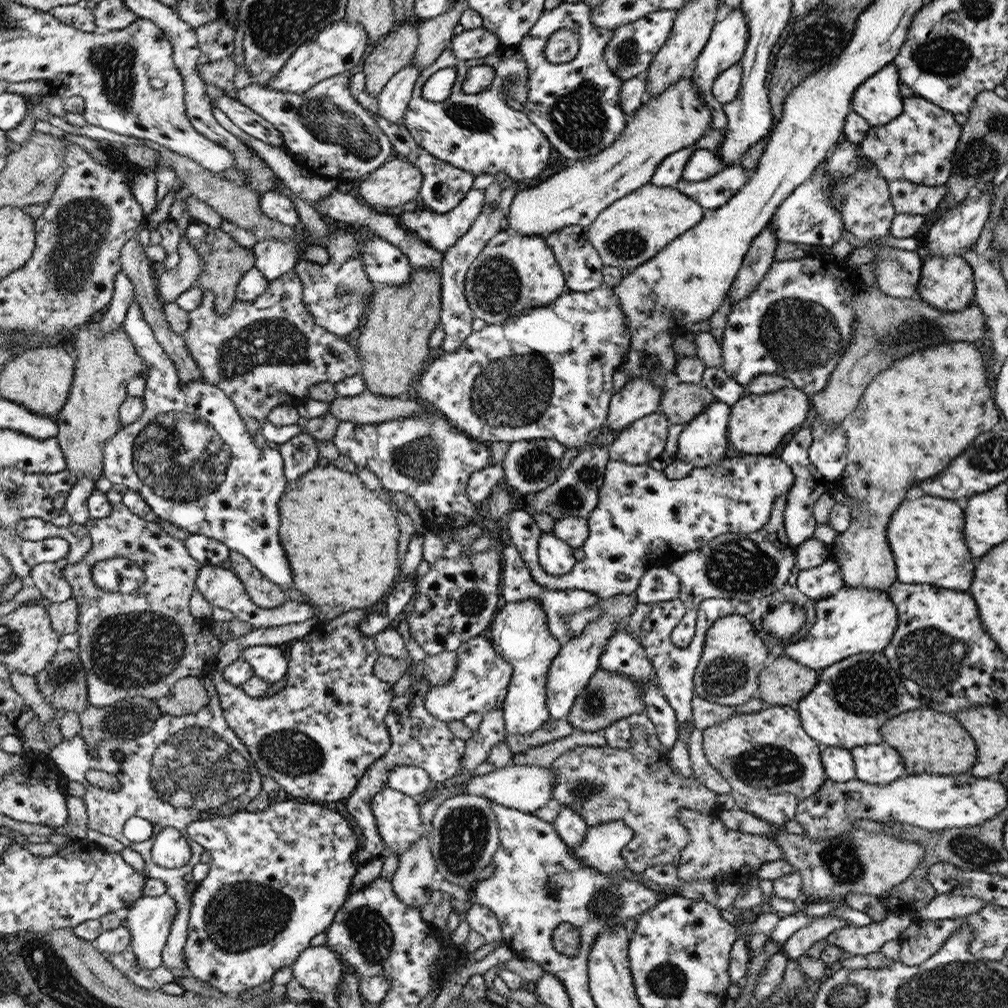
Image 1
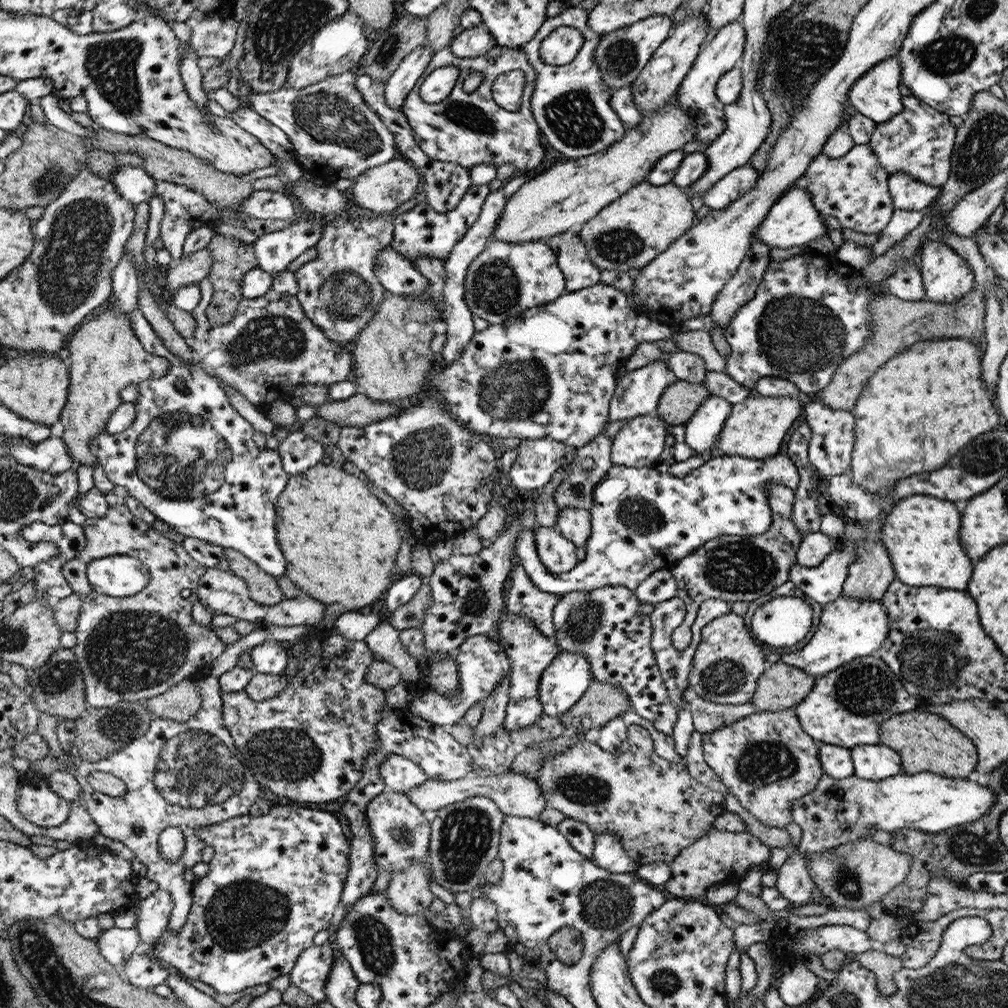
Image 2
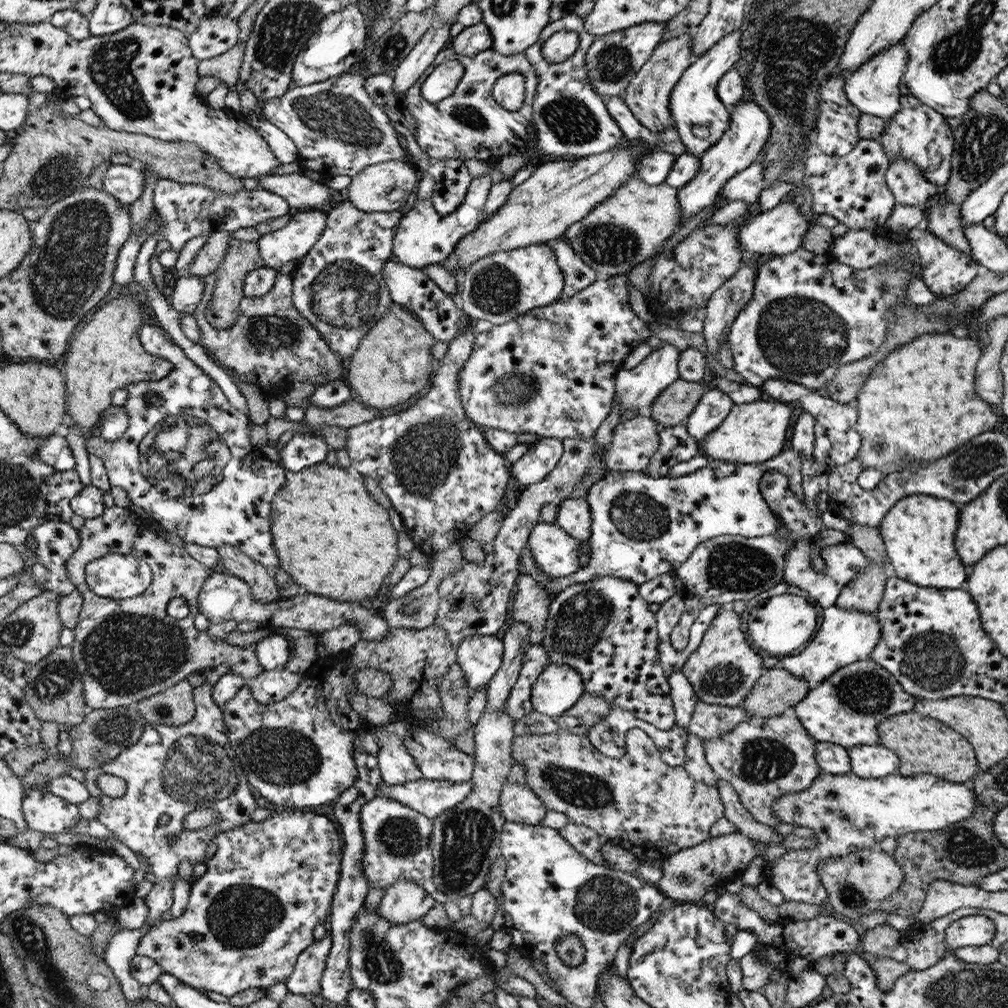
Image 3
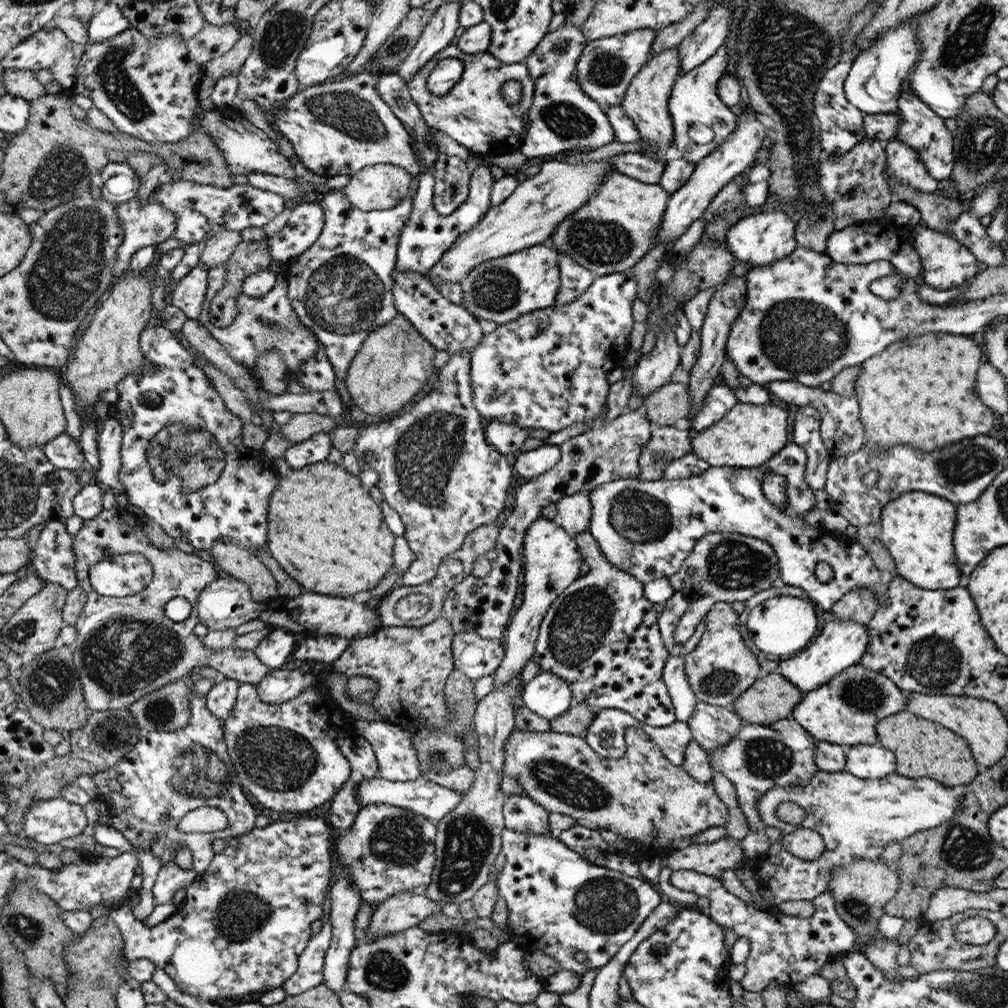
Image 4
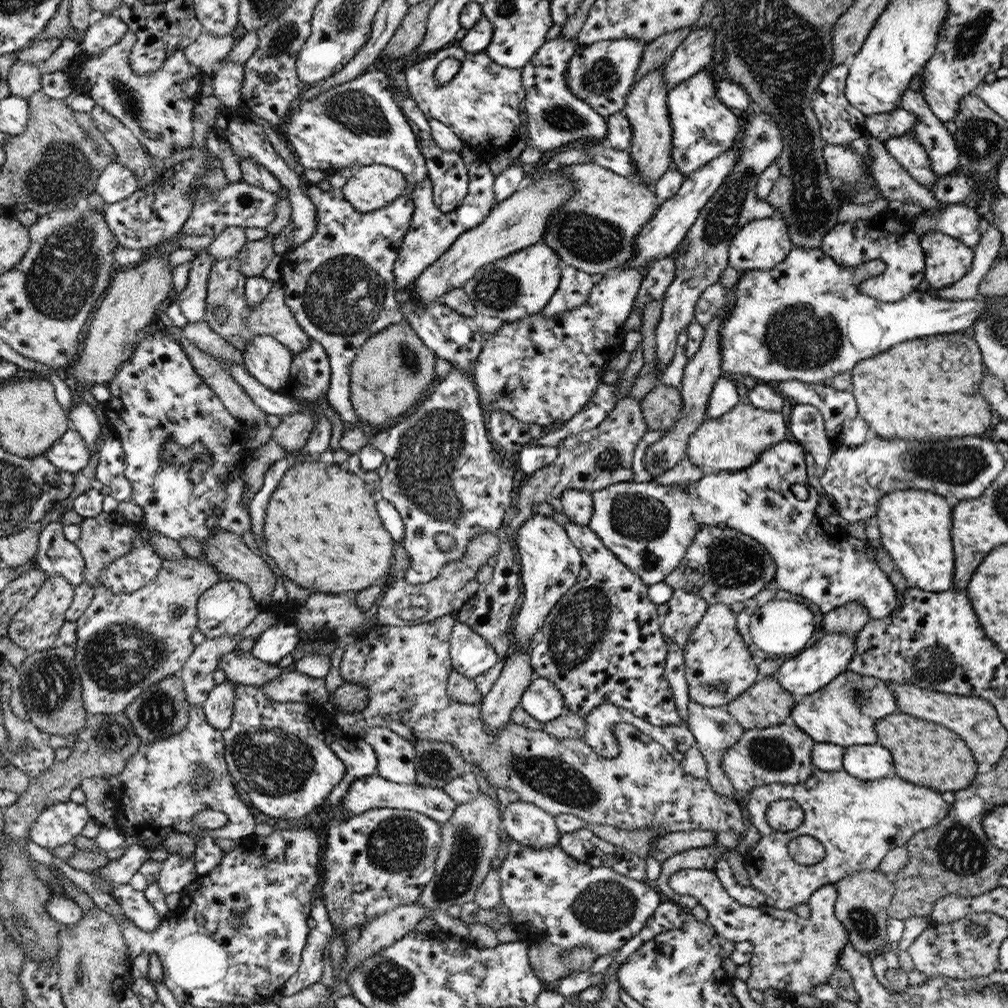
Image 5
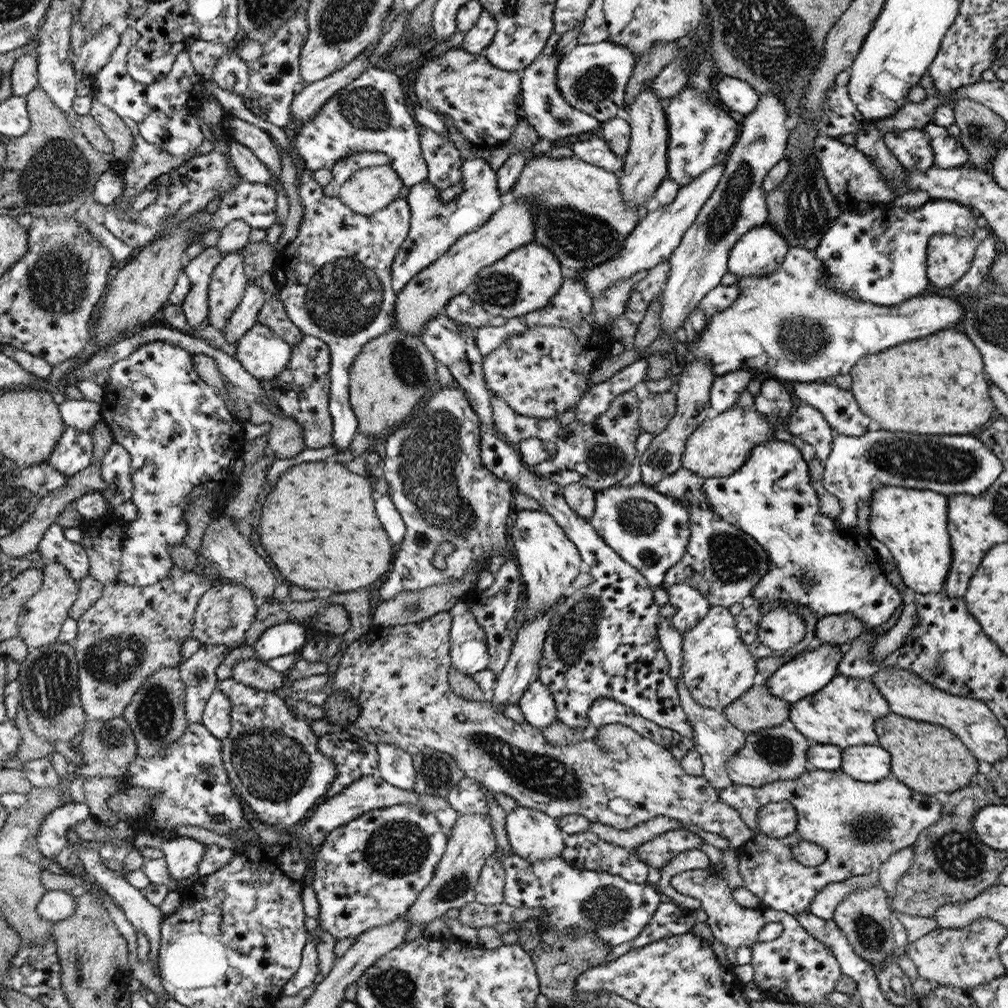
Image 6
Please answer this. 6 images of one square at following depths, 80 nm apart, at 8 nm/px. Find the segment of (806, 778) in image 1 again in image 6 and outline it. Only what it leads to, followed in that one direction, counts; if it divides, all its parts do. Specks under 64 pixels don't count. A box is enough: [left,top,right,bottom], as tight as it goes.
[726,724,810,787]

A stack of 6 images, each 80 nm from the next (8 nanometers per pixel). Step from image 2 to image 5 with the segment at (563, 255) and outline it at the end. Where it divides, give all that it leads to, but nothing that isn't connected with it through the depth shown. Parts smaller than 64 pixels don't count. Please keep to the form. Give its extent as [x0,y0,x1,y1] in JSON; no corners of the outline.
[539,265,596,318]

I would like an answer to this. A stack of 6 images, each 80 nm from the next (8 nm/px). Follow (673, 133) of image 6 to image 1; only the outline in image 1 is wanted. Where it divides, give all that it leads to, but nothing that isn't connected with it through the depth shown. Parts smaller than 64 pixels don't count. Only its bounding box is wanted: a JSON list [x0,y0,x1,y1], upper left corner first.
[689,8,748,130]

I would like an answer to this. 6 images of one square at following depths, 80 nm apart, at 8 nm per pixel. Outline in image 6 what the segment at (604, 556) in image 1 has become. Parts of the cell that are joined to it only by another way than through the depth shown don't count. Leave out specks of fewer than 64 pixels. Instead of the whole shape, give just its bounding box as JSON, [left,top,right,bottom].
[590,438,903,630]

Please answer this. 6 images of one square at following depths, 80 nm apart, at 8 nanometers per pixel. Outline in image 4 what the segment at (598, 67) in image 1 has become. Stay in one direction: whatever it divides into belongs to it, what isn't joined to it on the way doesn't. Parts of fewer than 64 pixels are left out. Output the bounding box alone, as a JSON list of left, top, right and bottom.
[521,22,616,161]

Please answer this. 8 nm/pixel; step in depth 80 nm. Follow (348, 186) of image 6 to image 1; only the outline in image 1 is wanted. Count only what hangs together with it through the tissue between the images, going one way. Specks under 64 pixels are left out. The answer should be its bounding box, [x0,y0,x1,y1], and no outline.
[355,156,423,207]

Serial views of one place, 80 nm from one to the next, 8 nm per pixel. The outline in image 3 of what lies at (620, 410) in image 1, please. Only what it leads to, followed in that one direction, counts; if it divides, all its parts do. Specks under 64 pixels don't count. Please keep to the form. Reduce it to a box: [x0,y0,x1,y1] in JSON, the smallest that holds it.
[615,341,680,412]

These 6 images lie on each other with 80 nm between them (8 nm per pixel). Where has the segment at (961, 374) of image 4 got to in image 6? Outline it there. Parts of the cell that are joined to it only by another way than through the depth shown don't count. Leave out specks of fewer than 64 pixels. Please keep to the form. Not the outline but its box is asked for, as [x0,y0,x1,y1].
[849,328,995,435]

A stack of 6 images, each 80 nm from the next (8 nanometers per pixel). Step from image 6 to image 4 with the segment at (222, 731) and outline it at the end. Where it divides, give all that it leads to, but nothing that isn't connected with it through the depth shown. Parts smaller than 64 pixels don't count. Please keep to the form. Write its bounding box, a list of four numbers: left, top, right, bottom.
[206,678,240,722]

